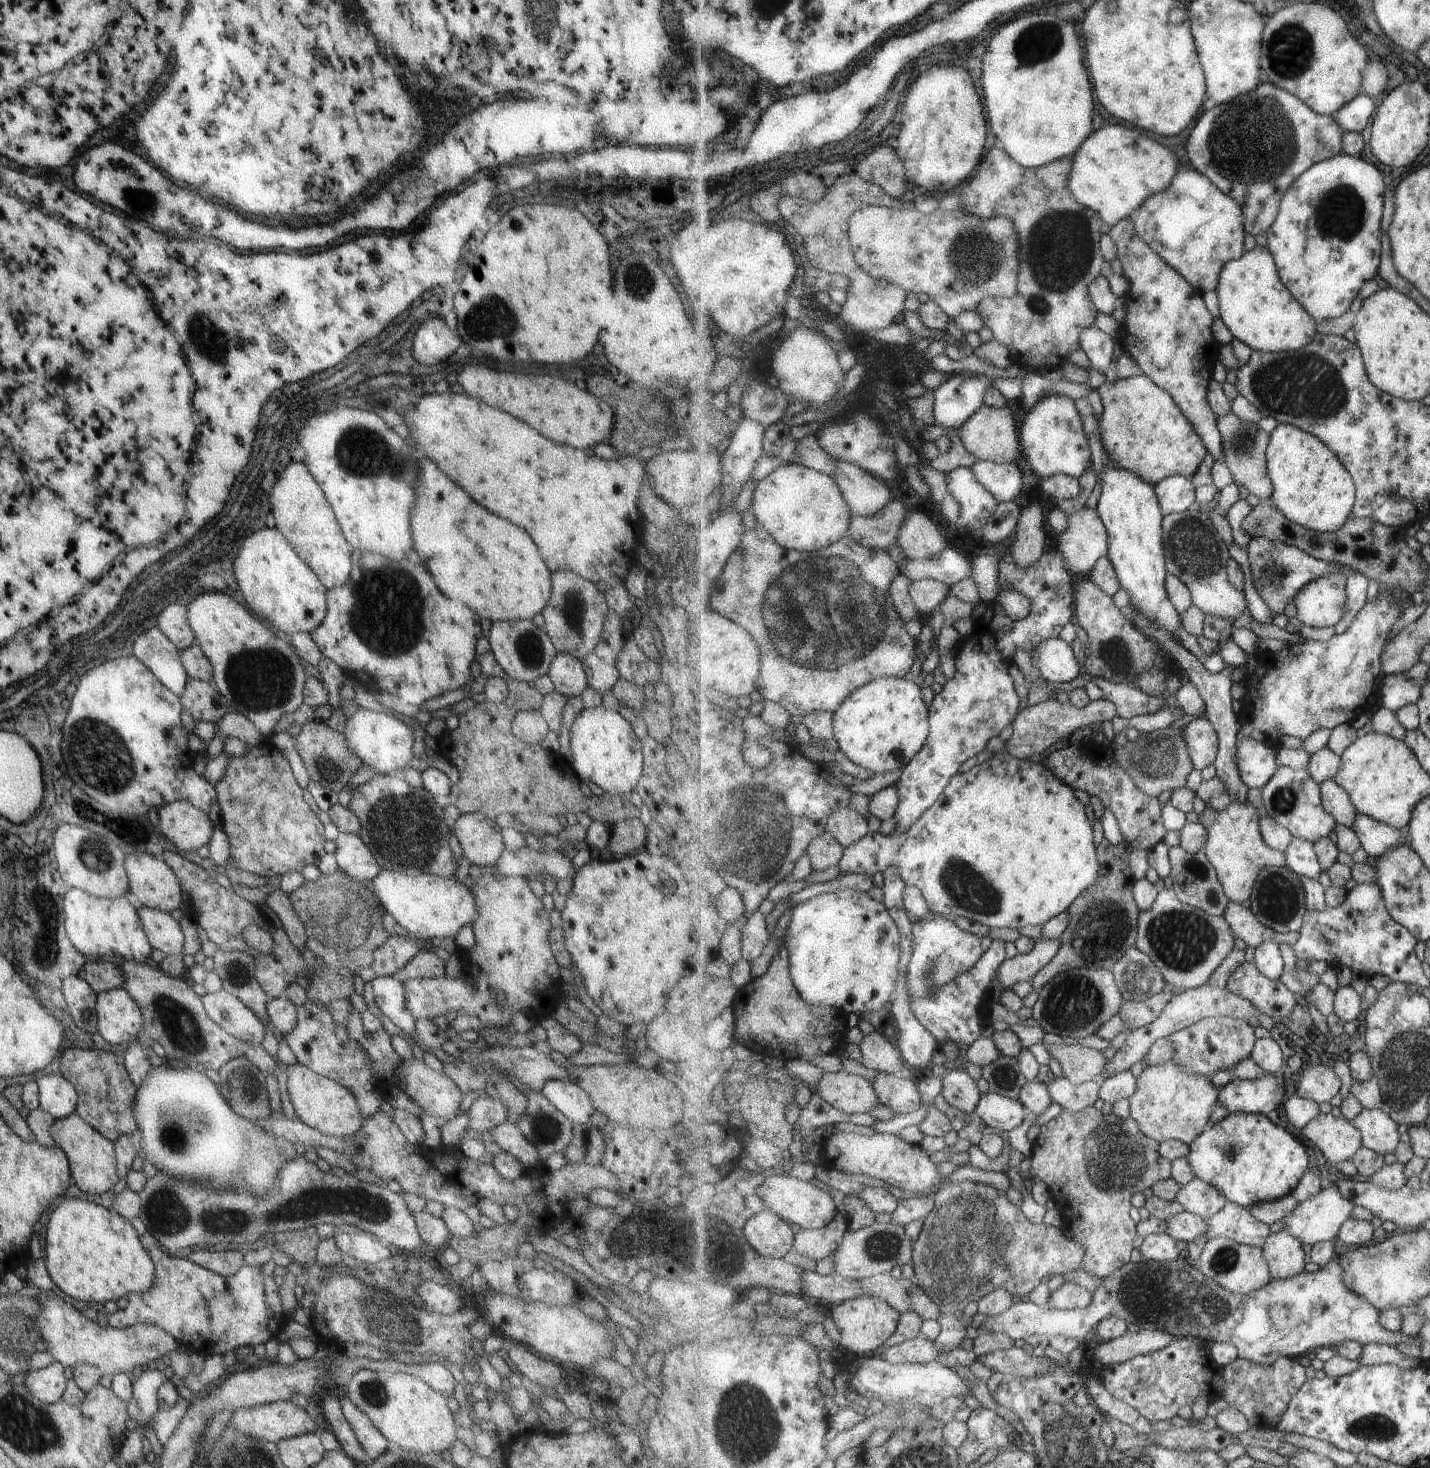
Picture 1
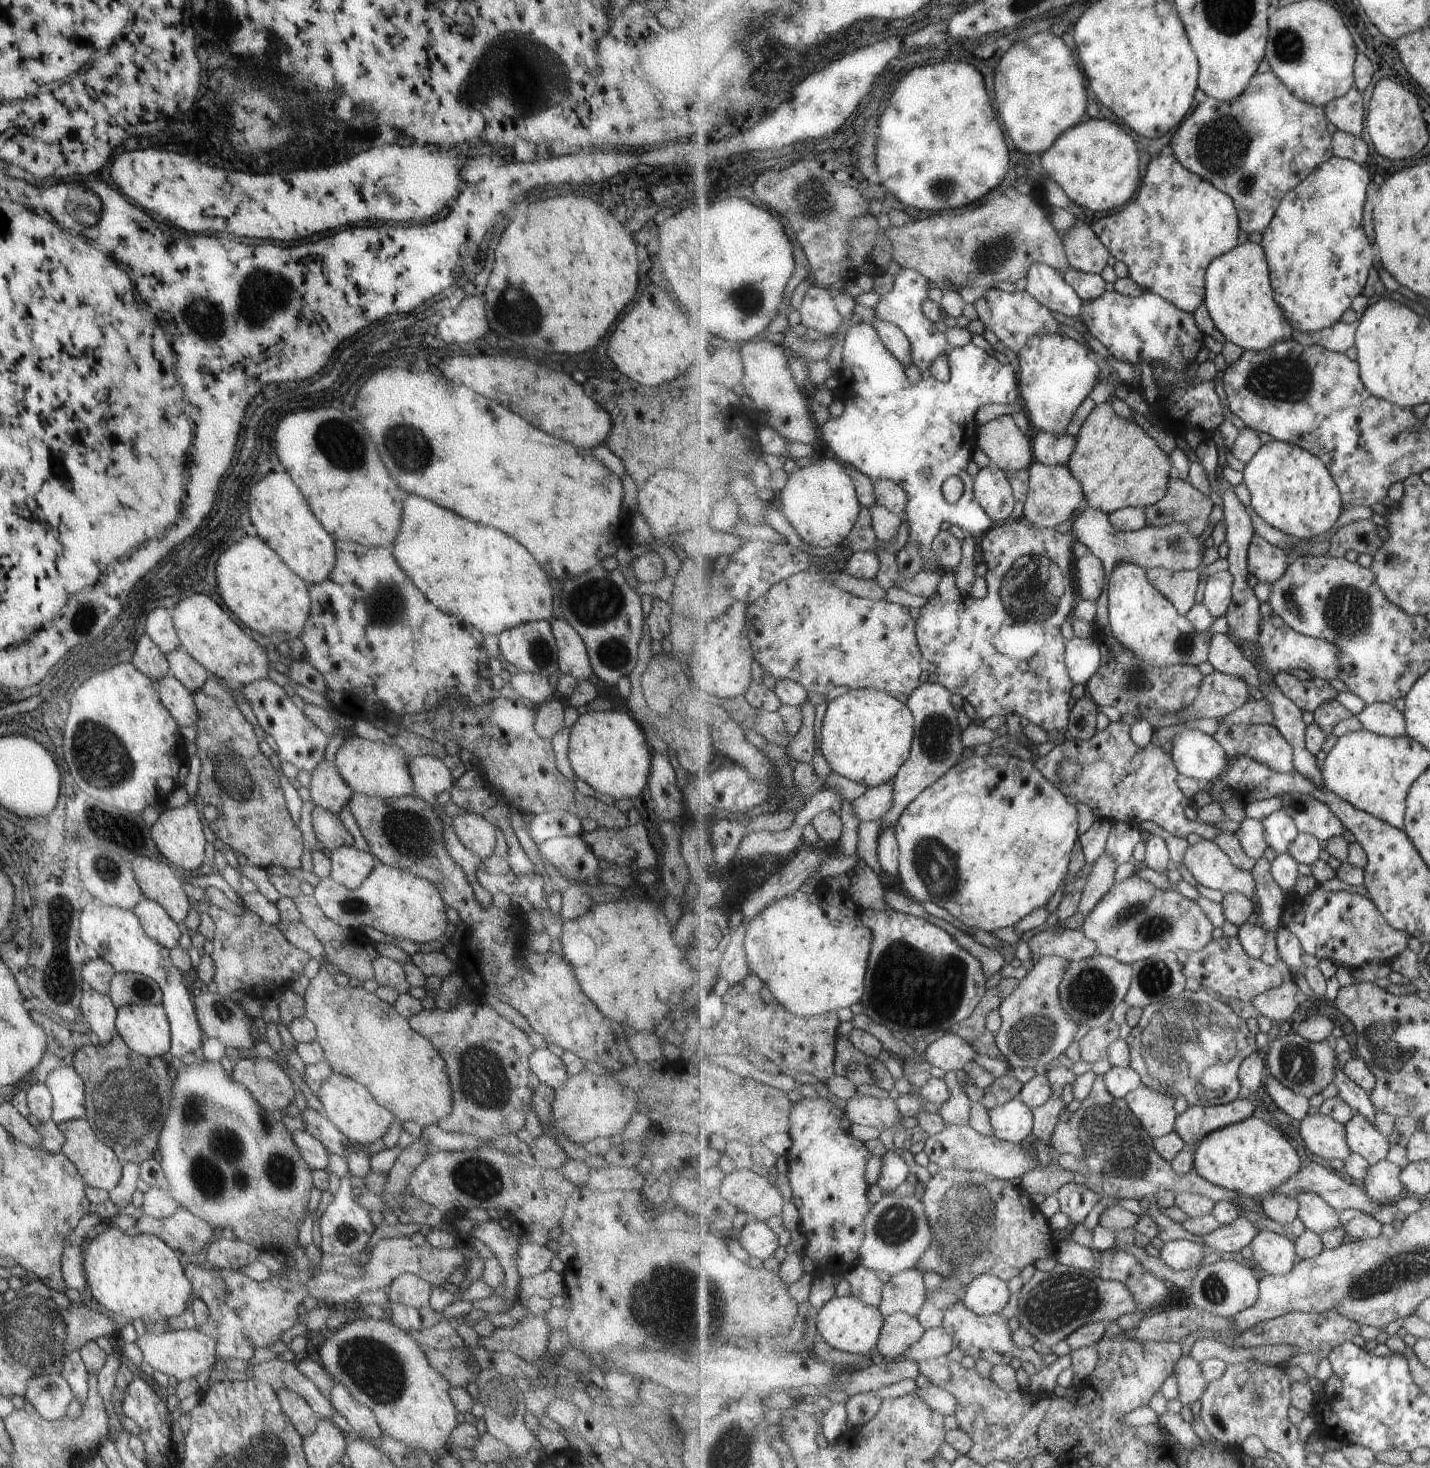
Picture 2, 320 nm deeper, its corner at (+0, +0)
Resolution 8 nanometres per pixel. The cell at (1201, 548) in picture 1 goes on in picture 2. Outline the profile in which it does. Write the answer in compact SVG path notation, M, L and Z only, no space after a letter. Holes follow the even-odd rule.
M1077 508L1072 522L1072 533L1076 535L1089 550L1104 562L1107 576L1121 563L1135 563L1148 570L1151 567L1168 568L1169 570L1190 571L1200 568L1203 562L1203 544L1183 523L1174 522L1166 527L1145 527L1138 531L1117 530L1110 521L1109 515L1093 508Z

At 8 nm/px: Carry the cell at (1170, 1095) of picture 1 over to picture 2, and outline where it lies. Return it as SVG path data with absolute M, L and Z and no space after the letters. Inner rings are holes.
M1142 1084L1131 1091L1125 1100L1151 1138L1157 1139L1176 1130L1179 1115L1173 1108L1174 1098L1172 1094L1165 1094Z

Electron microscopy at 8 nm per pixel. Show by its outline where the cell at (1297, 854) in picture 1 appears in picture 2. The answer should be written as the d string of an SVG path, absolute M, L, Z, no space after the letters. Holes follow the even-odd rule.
M1280 810L1267 815L1262 821L1265 825L1265 838L1268 846L1277 854L1288 853L1292 842L1300 833L1293 818L1287 812Z

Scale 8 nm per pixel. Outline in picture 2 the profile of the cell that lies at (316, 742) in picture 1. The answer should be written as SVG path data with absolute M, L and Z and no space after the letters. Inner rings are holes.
M319 761L311 770L309 797L315 807L321 807L334 815L345 808L351 789L346 786L331 763Z

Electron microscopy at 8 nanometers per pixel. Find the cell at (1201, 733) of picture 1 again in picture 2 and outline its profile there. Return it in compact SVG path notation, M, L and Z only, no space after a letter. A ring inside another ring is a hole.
M1232 724L1216 731L1214 737L1221 743L1229 758L1243 755L1264 762L1274 771L1288 773L1295 770L1294 748L1274 724Z

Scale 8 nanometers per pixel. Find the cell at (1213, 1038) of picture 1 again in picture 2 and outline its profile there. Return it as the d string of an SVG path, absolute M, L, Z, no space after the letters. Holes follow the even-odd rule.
M1202 988L1196 991L1185 989L1181 994L1159 1001L1144 1008L1140 1023L1131 1031L1126 1040L1131 1047L1131 1068L1142 1076L1142 1084L1173 1097L1184 1096L1191 1105L1210 1107L1226 1105L1245 1094L1240 1081L1240 1068L1248 1056L1258 1052L1255 1034L1247 1028L1224 999L1215 1000Z

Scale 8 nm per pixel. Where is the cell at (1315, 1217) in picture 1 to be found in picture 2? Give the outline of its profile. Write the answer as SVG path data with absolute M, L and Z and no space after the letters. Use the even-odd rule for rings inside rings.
M1240 1217L1230 1225L1223 1225L1218 1231L1200 1236L1200 1240L1210 1249L1215 1248L1220 1252L1237 1252L1245 1246L1249 1247L1259 1231L1250 1219Z

